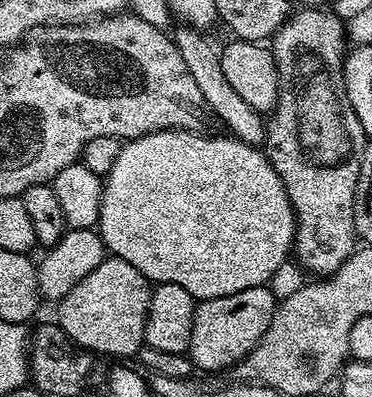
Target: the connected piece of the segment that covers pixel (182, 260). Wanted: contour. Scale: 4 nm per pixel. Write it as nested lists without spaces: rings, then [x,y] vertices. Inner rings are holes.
[[[157,131],[142,135],[139,139],[123,142],[120,157],[116,157],[116,163],[104,176],[102,204],[96,228],[107,252],[113,258],[128,261],[128,265],[140,269],[140,273],[144,273],[144,277],[150,280],[151,284],[171,283],[180,285],[180,289],[188,289],[188,293],[192,293],[195,301],[228,297],[228,293],[240,293],[244,289],[267,286],[272,273],[276,273],[276,269],[280,269],[280,265],[291,258],[295,224],[294,210],[288,201],[284,185],[269,158],[259,148],[233,137],[213,139],[210,135],[202,134],[198,131]]]

